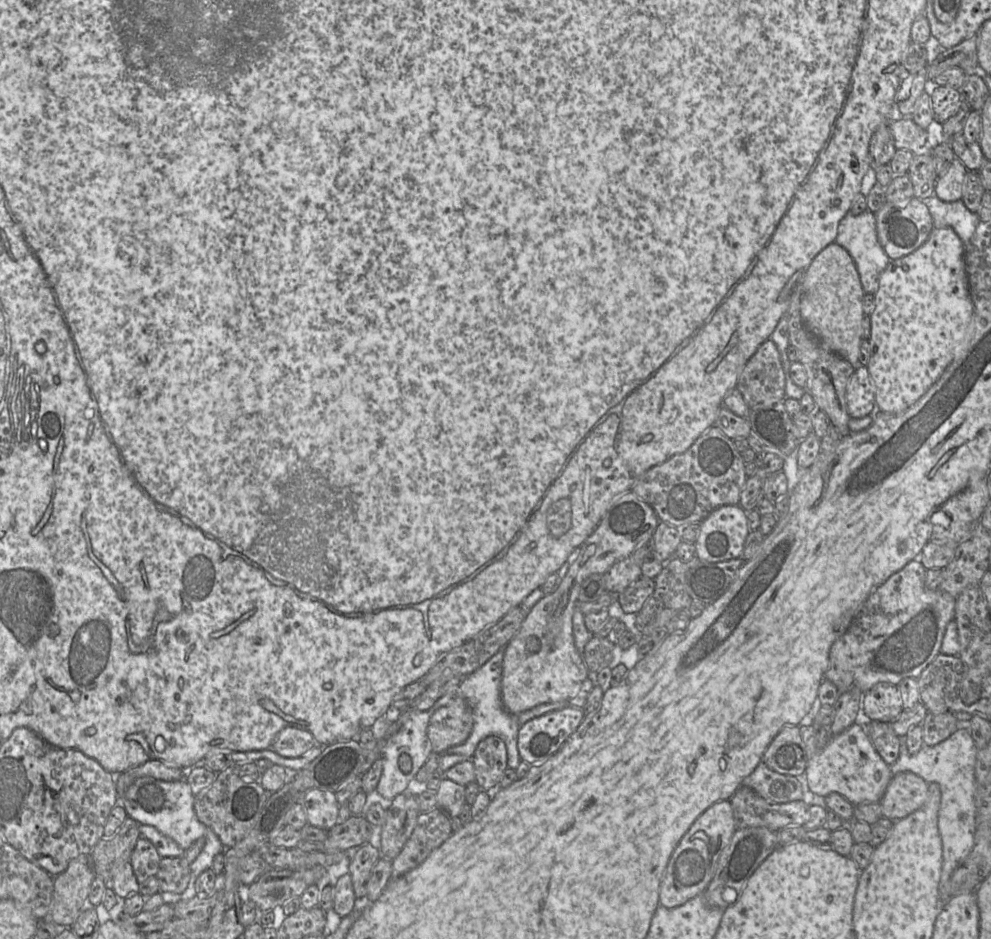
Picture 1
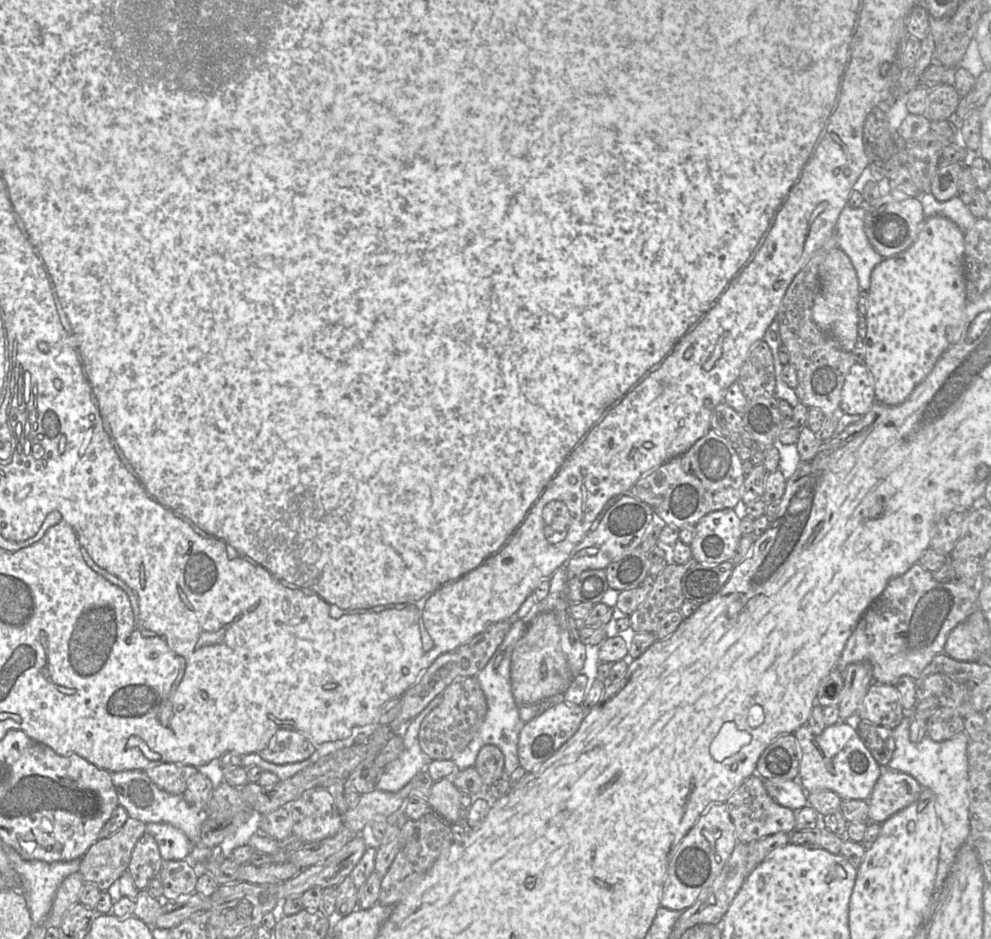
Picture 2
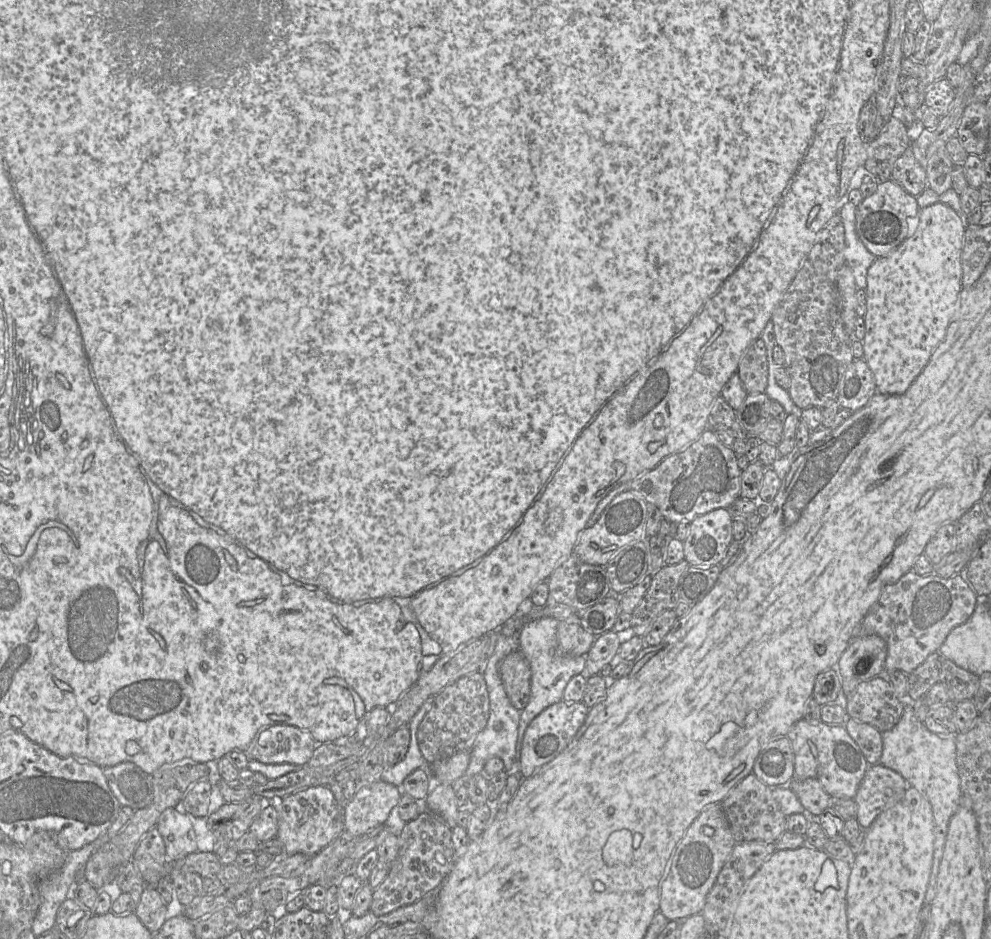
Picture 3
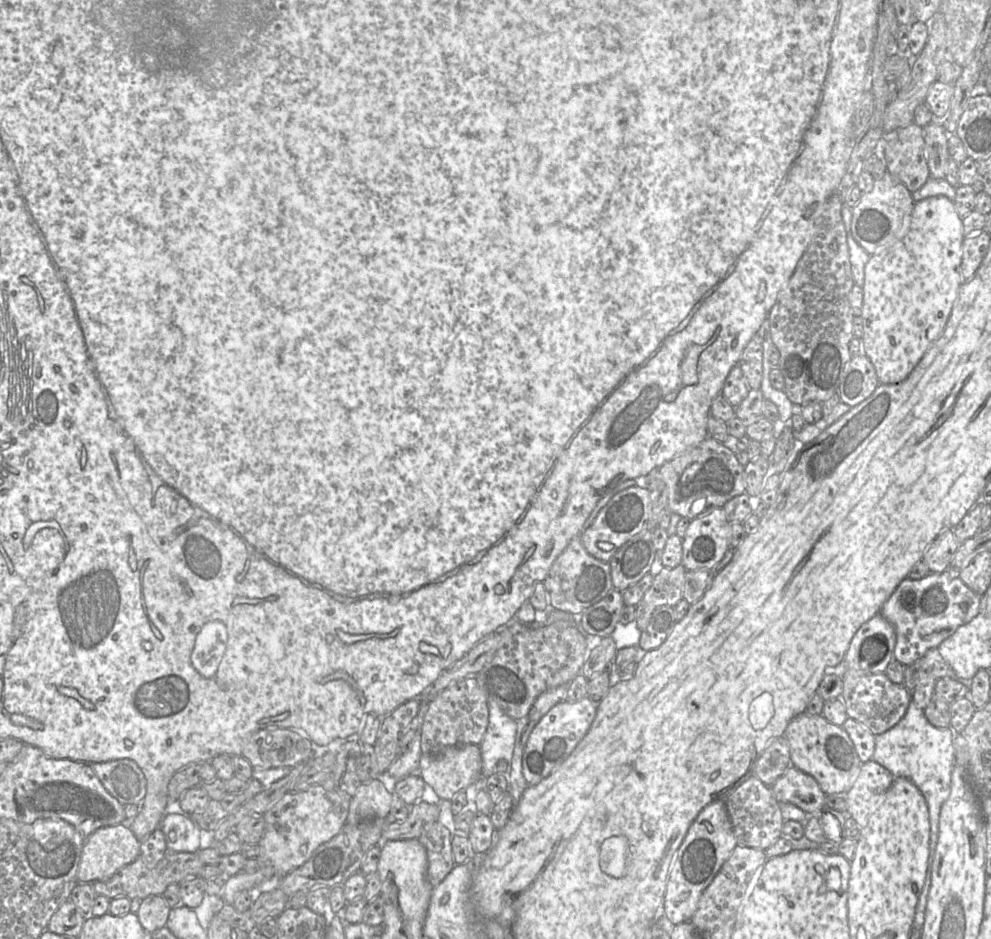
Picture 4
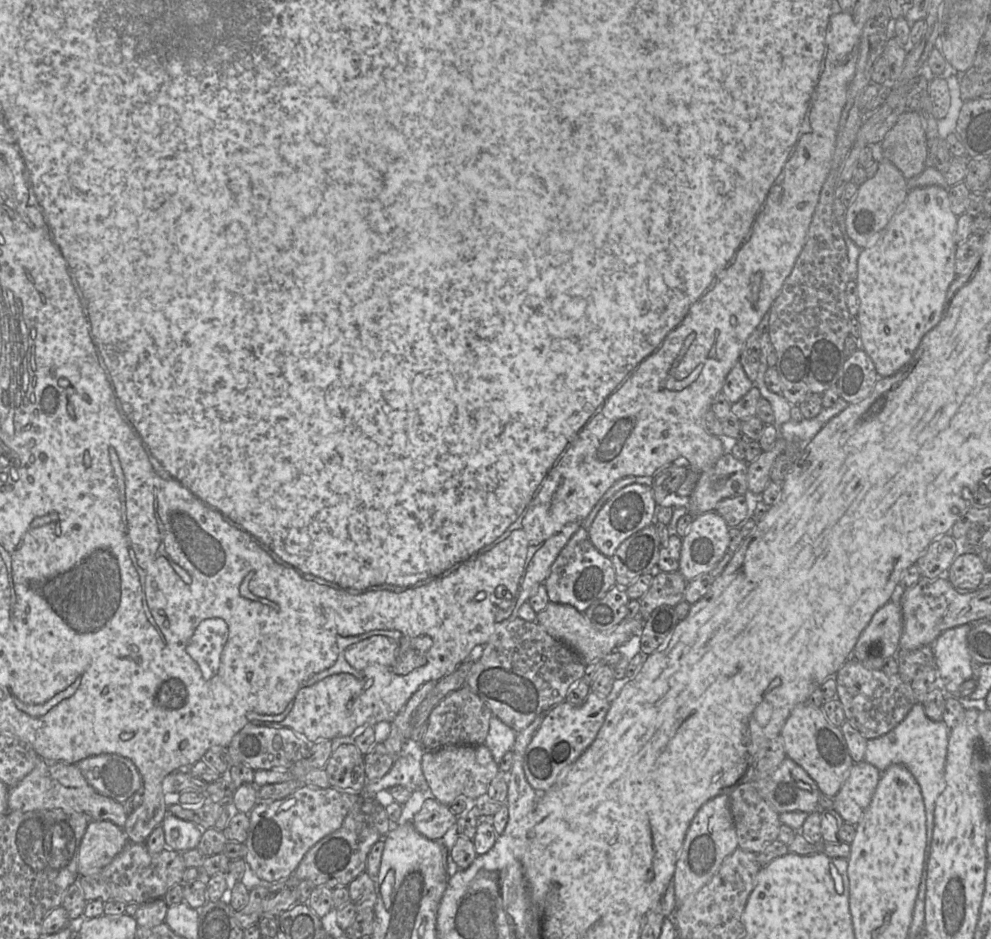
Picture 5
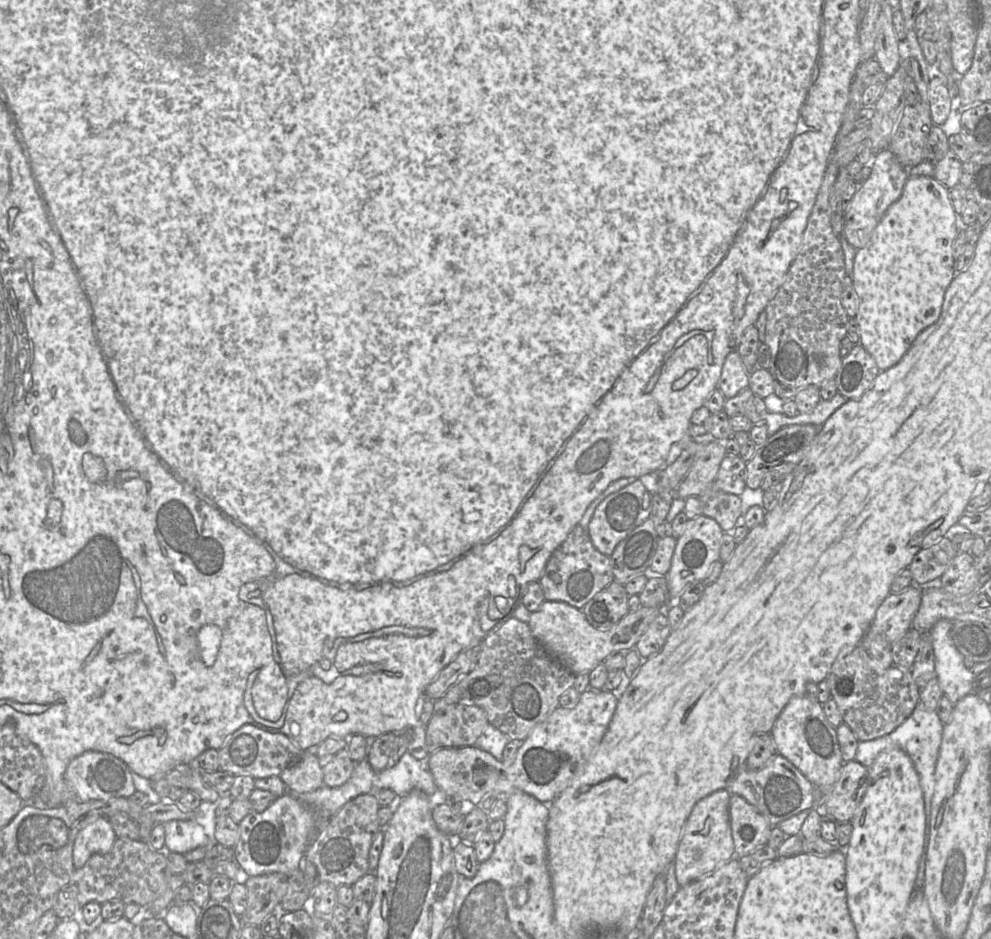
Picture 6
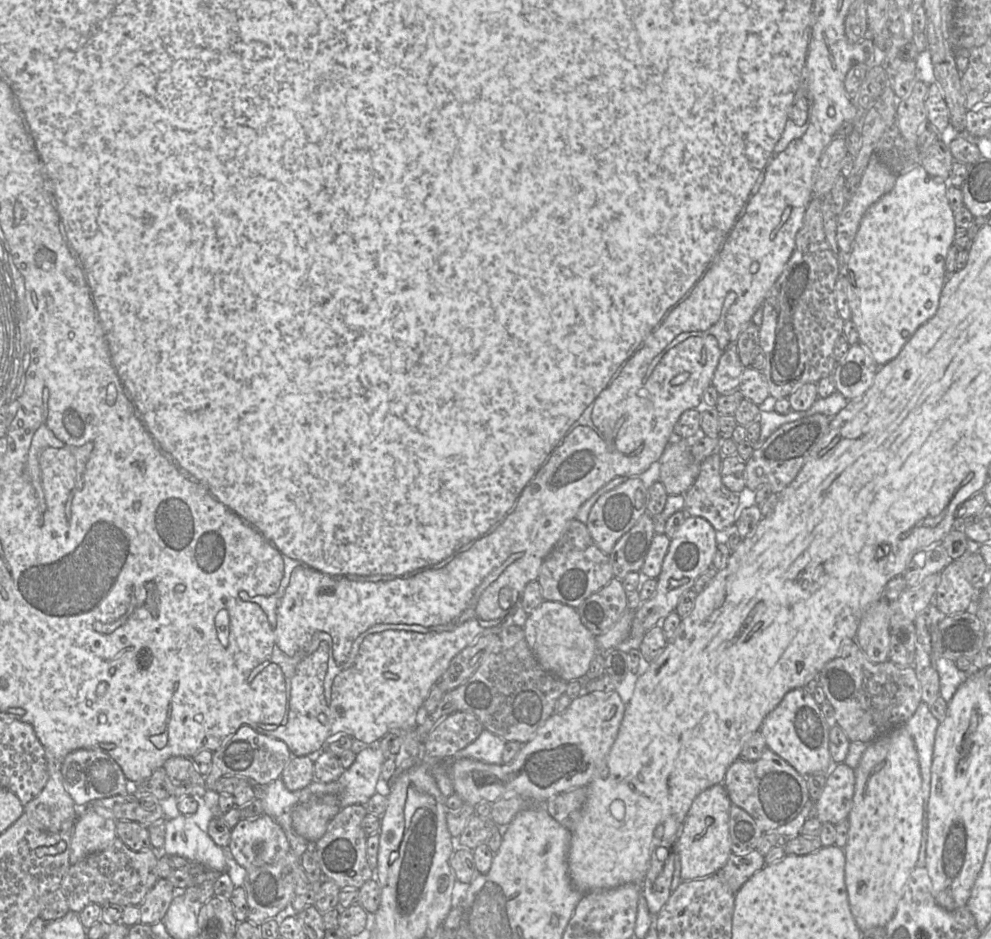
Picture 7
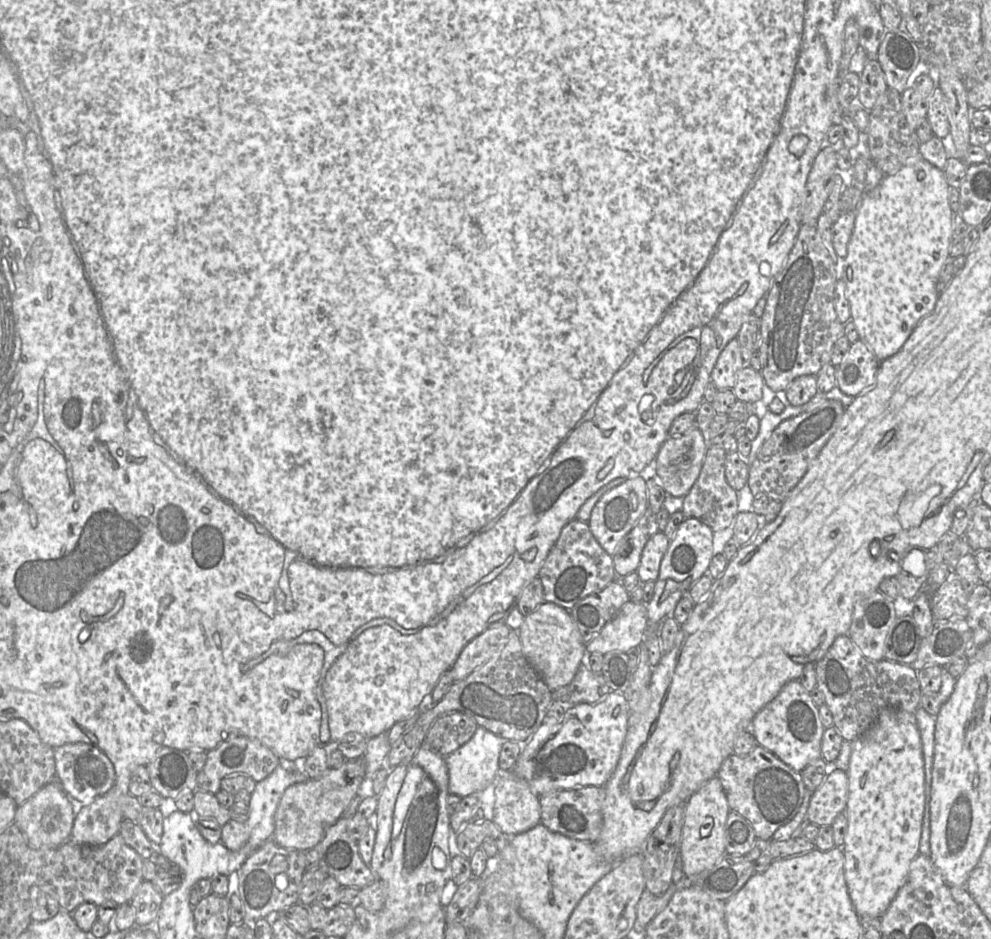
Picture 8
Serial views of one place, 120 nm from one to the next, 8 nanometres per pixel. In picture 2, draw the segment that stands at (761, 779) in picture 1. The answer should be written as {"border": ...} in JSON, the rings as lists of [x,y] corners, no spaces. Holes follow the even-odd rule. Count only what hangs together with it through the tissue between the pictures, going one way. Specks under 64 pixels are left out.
{"border":[[[762,779],[768,794],[780,805],[795,812],[808,804],[808,793],[793,779]]]}

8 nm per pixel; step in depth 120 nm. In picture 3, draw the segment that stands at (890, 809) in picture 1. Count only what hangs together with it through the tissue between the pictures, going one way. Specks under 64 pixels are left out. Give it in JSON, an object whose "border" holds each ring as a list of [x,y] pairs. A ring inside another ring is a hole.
{"border":[[[881,763],[868,766],[854,797],[861,828],[868,829],[881,813],[897,804],[908,787],[899,773]]]}

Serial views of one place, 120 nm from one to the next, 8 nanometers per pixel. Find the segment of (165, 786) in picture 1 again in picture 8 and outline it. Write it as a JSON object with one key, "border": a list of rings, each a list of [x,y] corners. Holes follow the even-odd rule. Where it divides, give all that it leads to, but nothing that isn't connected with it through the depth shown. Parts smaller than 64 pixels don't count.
{"border":[[[85,742],[66,743],[54,748],[56,775],[62,789],[76,805],[87,805],[109,791],[115,783],[114,766],[96,746]]]}

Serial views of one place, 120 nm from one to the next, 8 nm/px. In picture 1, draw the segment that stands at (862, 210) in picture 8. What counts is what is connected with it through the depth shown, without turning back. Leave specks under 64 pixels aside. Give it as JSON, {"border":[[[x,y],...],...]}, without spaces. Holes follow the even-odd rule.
{"border":[[[937,227],[931,231],[927,240],[915,251],[901,258],[891,260],[879,277],[879,286],[874,294],[875,307],[870,315],[871,335],[869,338],[870,358],[867,369],[875,387],[876,411],[884,413],[901,413],[916,403],[926,391],[938,380],[947,366],[951,363],[957,345],[963,339],[974,313],[970,298],[965,269],[965,244],[950,227]]]}

